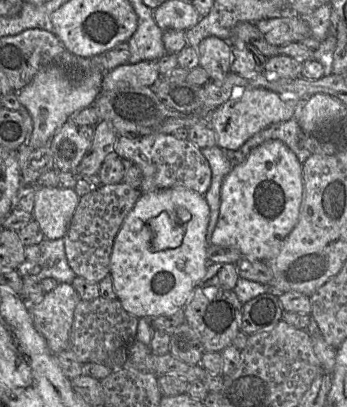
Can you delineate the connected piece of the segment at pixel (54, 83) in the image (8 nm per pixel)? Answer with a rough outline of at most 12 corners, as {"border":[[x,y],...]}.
{"border":[[42,67],[18,92],[34,129],[24,144],[50,144],[70,116],[92,104],[109,71],[74,84]]}

